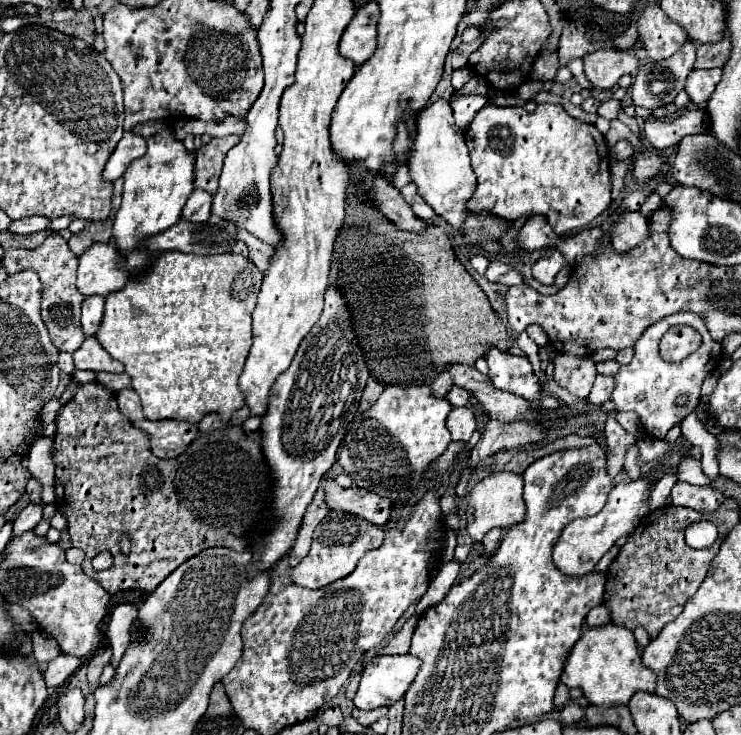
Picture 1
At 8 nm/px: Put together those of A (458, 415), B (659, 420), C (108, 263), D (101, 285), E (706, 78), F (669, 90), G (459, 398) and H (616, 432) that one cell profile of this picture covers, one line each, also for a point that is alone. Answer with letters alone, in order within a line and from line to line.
A
B
C D
E
F
G
H

